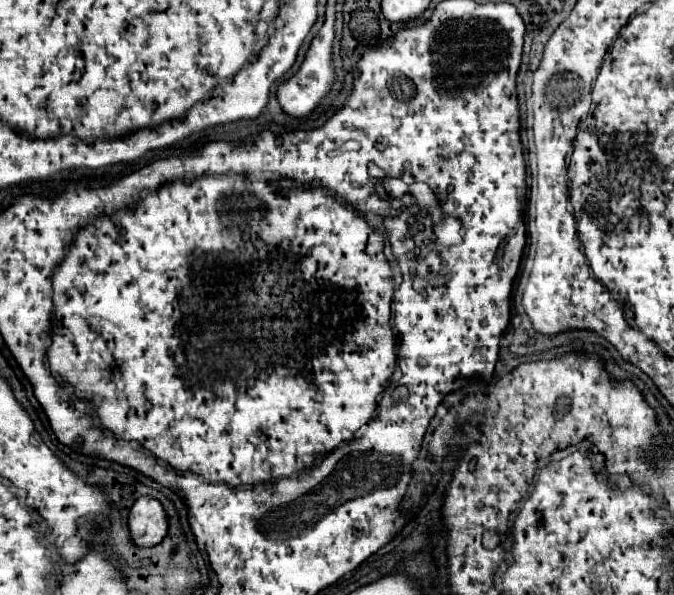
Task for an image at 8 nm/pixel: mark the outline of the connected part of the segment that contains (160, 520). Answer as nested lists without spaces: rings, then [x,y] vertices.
[[[139,498],[129,514],[131,540],[137,546],[157,546],[167,536],[169,520],[163,504],[157,498]]]

